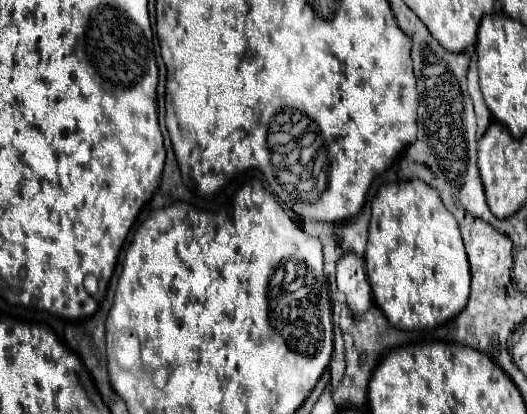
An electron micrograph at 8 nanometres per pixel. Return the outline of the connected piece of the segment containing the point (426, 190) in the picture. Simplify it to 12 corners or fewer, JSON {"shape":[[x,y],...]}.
{"shape":[[422,180],[378,190],[364,260],[396,328],[468,302],[458,222]]}

